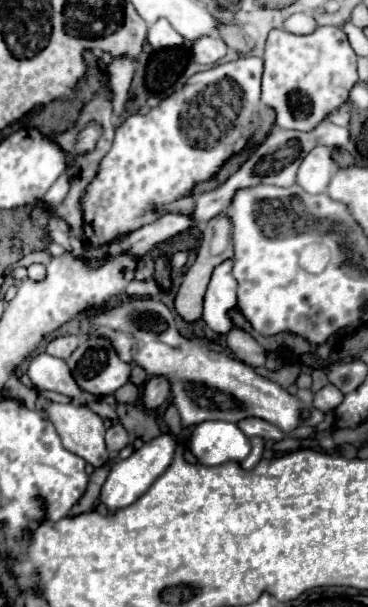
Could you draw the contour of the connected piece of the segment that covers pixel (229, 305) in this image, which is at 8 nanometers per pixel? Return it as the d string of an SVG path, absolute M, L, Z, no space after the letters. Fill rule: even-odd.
M232 260L222 262L214 268L212 280L208 284L204 296L204 312L202 320L210 326L216 334L228 334L234 328L228 312L236 306L236 280L232 276Z

